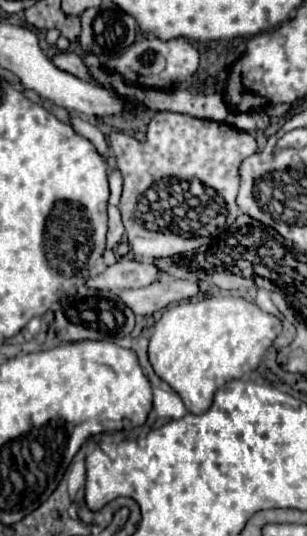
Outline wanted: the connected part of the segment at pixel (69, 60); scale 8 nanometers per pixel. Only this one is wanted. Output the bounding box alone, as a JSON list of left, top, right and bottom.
[53,51,91,81]

